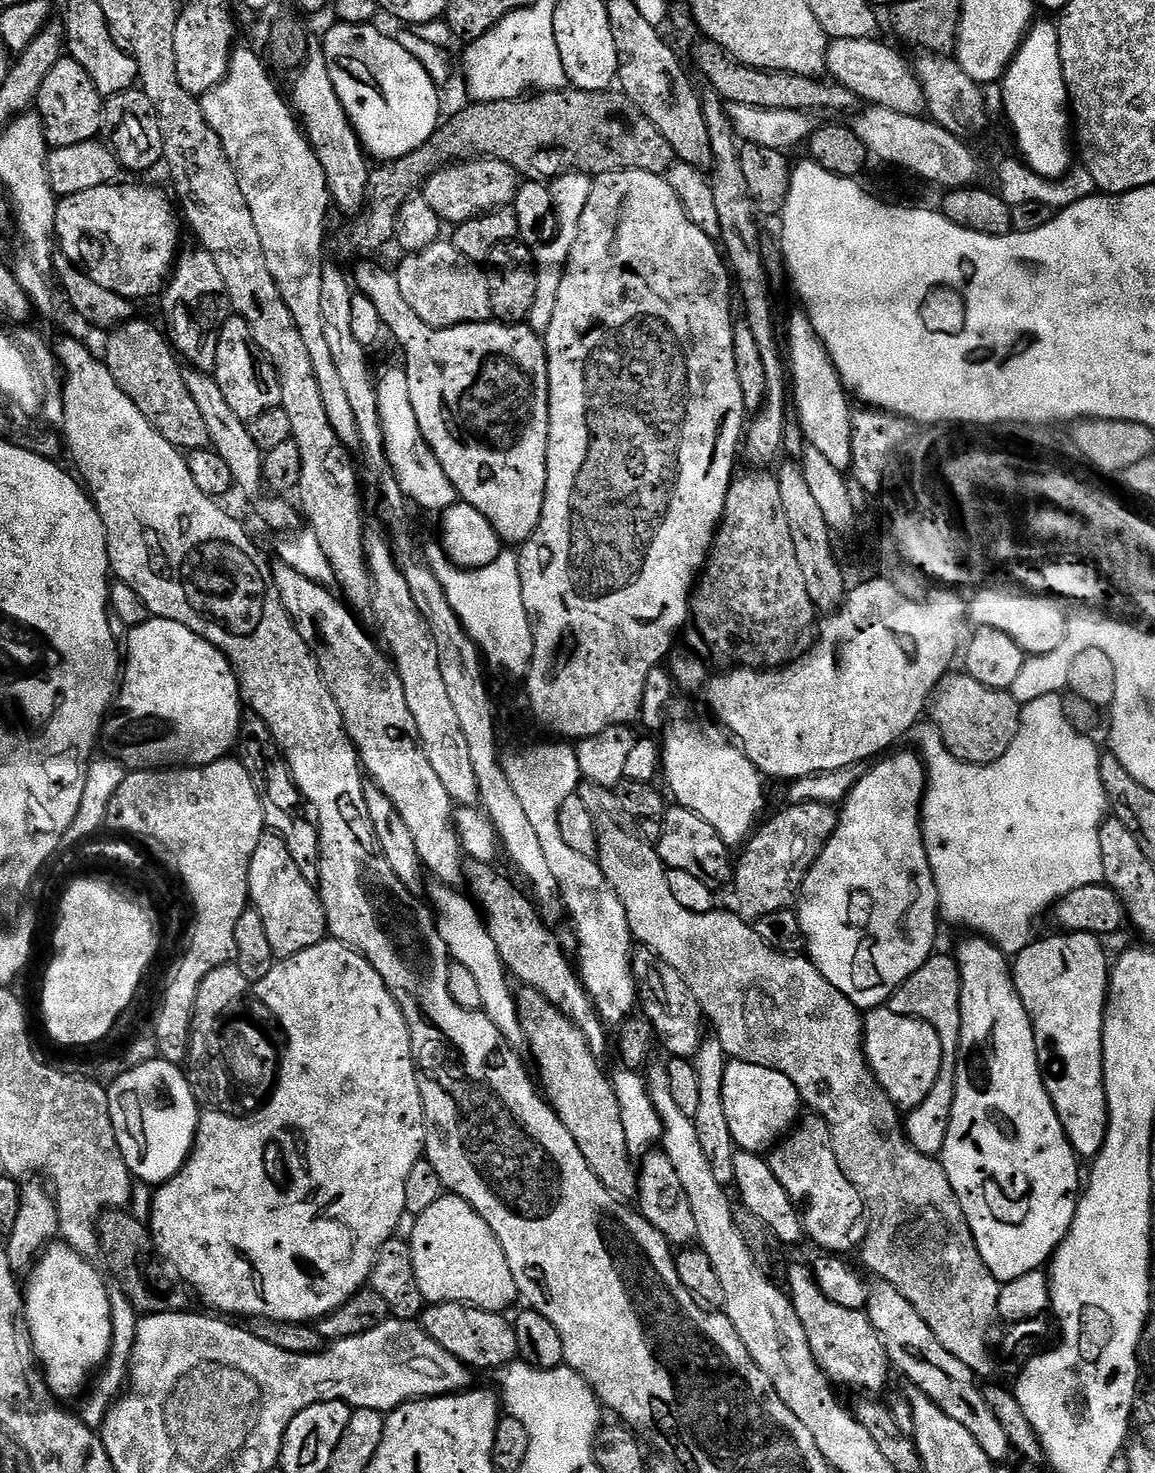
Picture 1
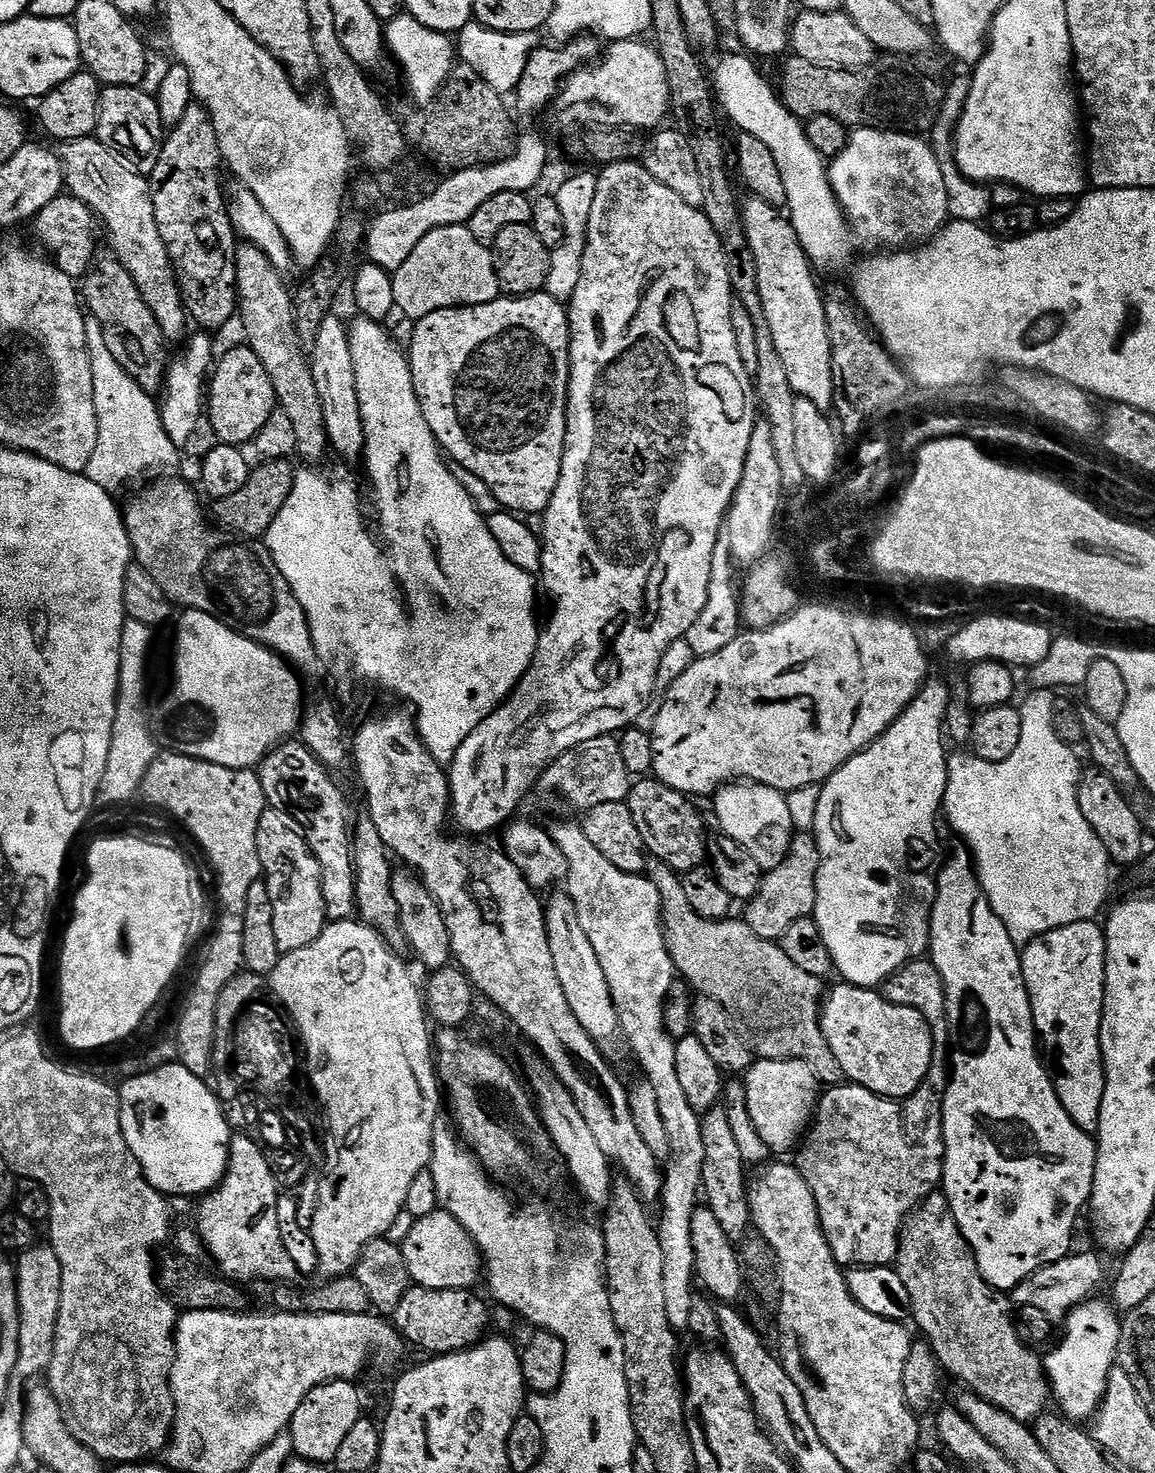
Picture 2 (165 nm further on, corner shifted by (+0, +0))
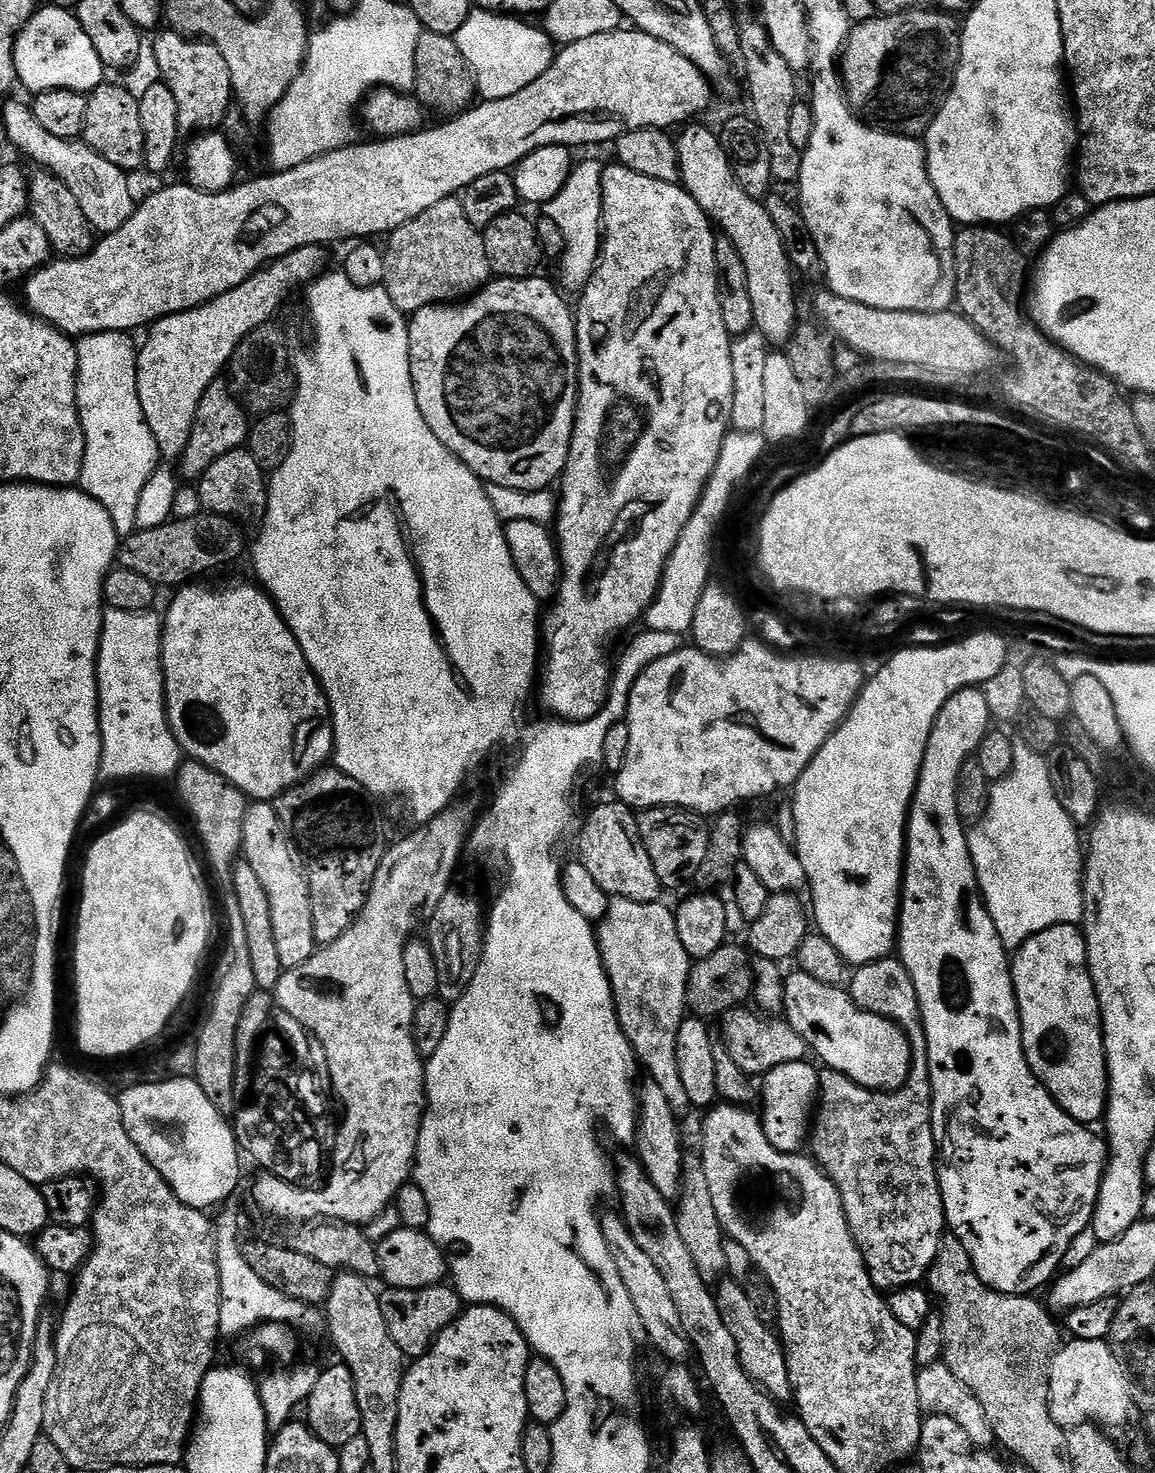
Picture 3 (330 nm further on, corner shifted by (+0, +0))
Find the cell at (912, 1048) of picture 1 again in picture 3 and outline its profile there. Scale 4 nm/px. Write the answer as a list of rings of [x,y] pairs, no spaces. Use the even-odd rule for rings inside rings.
[[[799,970],[793,972],[793,976],[789,975],[784,982],[784,1014],[791,1027],[802,1034],[809,1051],[823,1061],[823,1067],[833,1068],[838,1074],[872,1092],[896,1092],[905,1087],[914,1059],[913,1041],[909,1036],[893,1020],[862,1010],[843,987],[818,982],[818,978],[810,978],[810,974]]]

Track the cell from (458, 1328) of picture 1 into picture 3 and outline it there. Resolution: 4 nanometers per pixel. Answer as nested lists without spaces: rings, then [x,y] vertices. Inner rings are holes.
[[[441,1282],[429,1288],[389,1288],[380,1292],[382,1318],[386,1318],[386,1330],[390,1330],[390,1338],[402,1350],[405,1357],[419,1358],[432,1347],[432,1344],[447,1328],[458,1319],[462,1311],[462,1301],[455,1288]]]

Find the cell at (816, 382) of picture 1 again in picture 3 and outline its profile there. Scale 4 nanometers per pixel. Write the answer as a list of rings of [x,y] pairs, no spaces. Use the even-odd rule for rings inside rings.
[[[696,122],[685,127],[681,132],[684,133],[675,137],[678,162],[680,163],[679,183],[690,194],[690,198],[694,198],[694,202],[698,202],[698,206],[702,206],[702,210],[713,225],[726,238],[730,238],[730,242],[734,242],[734,250],[738,250],[742,254],[742,266],[746,266],[746,282],[750,282],[750,303],[754,306],[754,318],[756,319],[755,331],[761,332],[767,338],[769,345],[787,345],[798,325],[796,284],[792,281],[794,267],[788,260],[783,241],[776,226],[774,226],[773,219],[767,212],[767,206],[764,202],[746,194],[746,190],[742,190],[742,186],[732,169],[732,164],[728,161],[726,150],[715,131],[711,132],[710,129],[703,128],[700,122]]]

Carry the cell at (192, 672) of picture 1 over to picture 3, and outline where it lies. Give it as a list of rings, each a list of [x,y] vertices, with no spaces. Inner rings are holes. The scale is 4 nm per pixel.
[[[192,582],[187,586],[181,587],[175,593],[176,596],[172,600],[172,605],[168,608],[168,613],[163,613],[162,616],[162,655],[164,658],[164,698],[168,705],[168,724],[172,728],[172,733],[175,734],[176,740],[180,743],[181,749],[191,759],[196,760],[199,764],[205,764],[210,770],[214,770],[218,774],[222,774],[222,778],[226,778],[232,783],[239,792],[243,792],[245,796],[251,798],[256,802],[272,802],[277,798],[275,796],[283,797],[289,788],[295,784],[302,784],[314,772],[319,772],[333,759],[334,749],[336,747],[336,739],[334,738],[334,730],[332,729],[332,709],[328,707],[328,700],[320,687],[320,682],[317,680],[316,675],[312,673],[312,668],[306,662],[302,646],[298,646],[298,642],[294,638],[294,634],[290,630],[290,626],[284,621],[284,616],[276,608],[276,603],[272,601],[272,597],[264,591],[263,588],[252,584],[240,584],[237,588],[224,588],[221,592],[211,592],[208,588],[203,588],[200,582]]]

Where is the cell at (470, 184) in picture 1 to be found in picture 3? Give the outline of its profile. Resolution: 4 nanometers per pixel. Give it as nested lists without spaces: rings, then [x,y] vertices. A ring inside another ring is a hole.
[[[427,30],[421,31],[414,62],[416,63],[414,95],[425,109],[432,111],[433,108],[434,111],[441,112],[441,117],[451,118],[473,107],[478,96],[478,85],[472,69],[464,60],[452,36],[443,36]]]

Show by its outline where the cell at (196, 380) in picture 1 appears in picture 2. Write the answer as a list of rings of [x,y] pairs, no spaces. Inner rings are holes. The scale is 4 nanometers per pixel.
[[[95,138],[70,140],[61,148],[64,149],[59,149],[58,155],[60,163],[64,165],[63,183],[67,191],[87,204],[99,223],[100,220],[104,223],[108,240],[112,243],[109,244],[110,250],[133,279],[142,302],[160,327],[161,337],[165,341],[178,339],[184,332],[186,313],[179,295],[180,285],[176,283],[176,273],[154,222],[148,180],[141,173],[122,166],[122,162],[115,160]]]

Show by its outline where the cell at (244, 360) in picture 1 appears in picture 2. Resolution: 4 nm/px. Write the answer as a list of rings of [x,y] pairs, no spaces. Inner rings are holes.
[[[246,346],[232,348],[224,357],[217,359],[210,383],[206,388],[206,422],[212,427],[215,438],[221,444],[242,446],[266,426],[266,418],[277,411],[274,386],[262,366],[258,362],[258,354]]]

